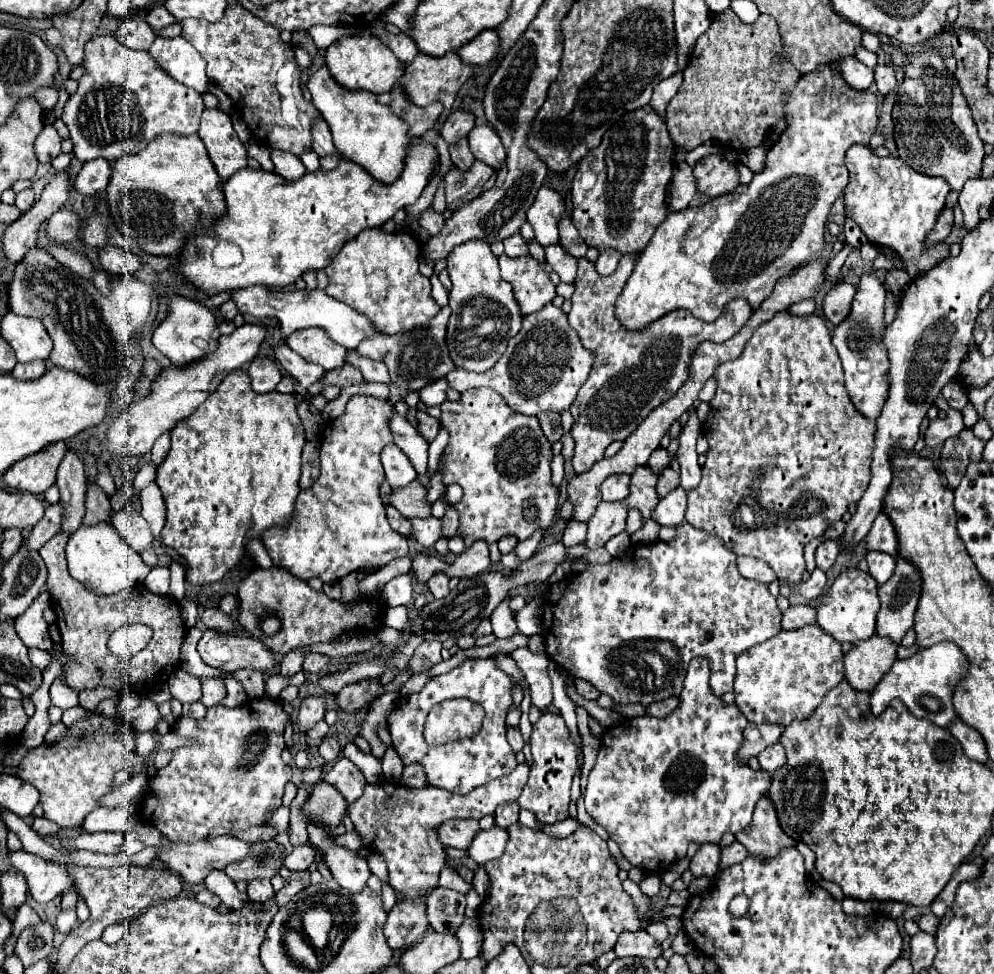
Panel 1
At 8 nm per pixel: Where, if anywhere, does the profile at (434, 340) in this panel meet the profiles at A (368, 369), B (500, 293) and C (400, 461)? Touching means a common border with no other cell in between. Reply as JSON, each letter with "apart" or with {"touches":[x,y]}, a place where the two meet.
{"A":{"touches":[375,360]},"B":{"touches":[445,338]},"C":"apart"}

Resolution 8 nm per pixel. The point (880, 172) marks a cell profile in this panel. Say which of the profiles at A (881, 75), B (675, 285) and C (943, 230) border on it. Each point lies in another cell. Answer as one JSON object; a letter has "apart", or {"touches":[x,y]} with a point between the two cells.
{"A":"apart","B":{"touches":[845,162]},"C":{"touches":[933,230]}}

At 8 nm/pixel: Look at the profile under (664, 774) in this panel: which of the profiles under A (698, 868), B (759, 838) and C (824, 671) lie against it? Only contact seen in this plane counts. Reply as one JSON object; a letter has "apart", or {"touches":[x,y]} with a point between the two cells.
{"A":{"touches":[709,842]},"B":{"touches":[751,816]},"C":{"touches":[741,712]}}

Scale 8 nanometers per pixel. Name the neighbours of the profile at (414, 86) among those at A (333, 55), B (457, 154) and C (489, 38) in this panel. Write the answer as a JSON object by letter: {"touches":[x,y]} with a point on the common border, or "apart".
{"A":{"touches":[403,73]},"B":"apart","C":{"touches":[465,62]}}

